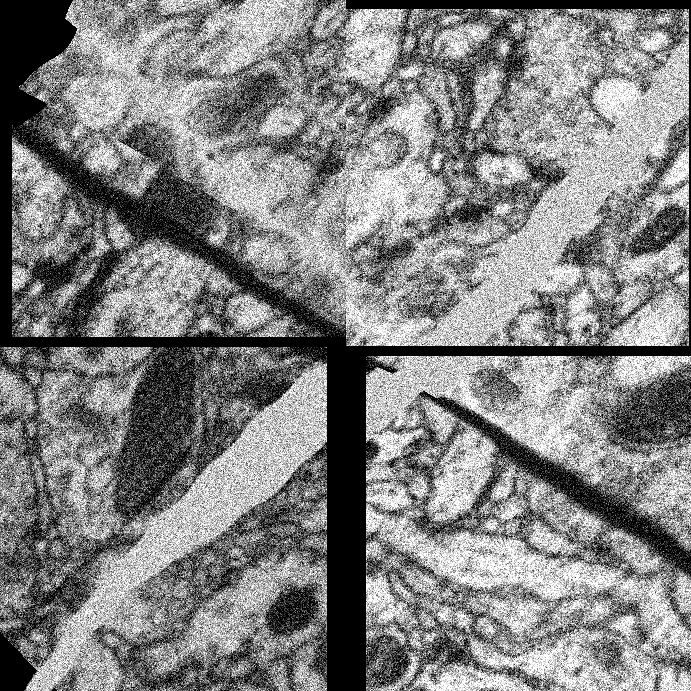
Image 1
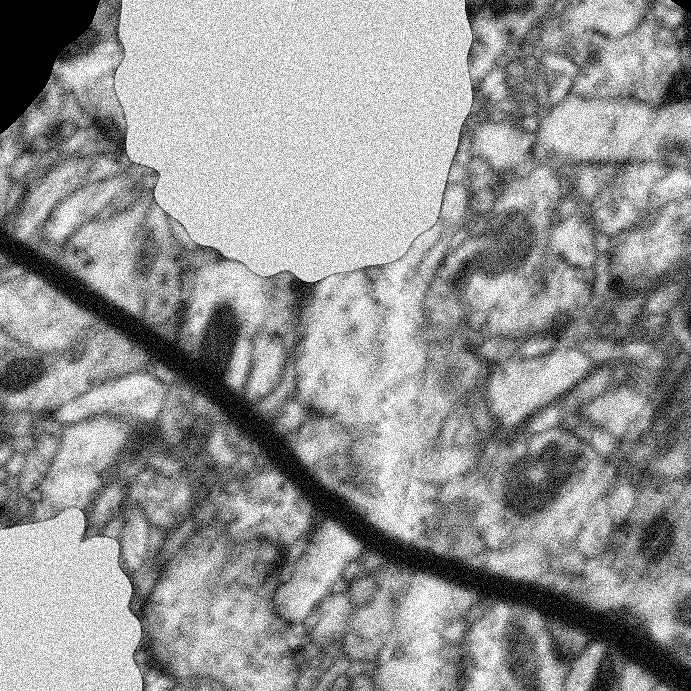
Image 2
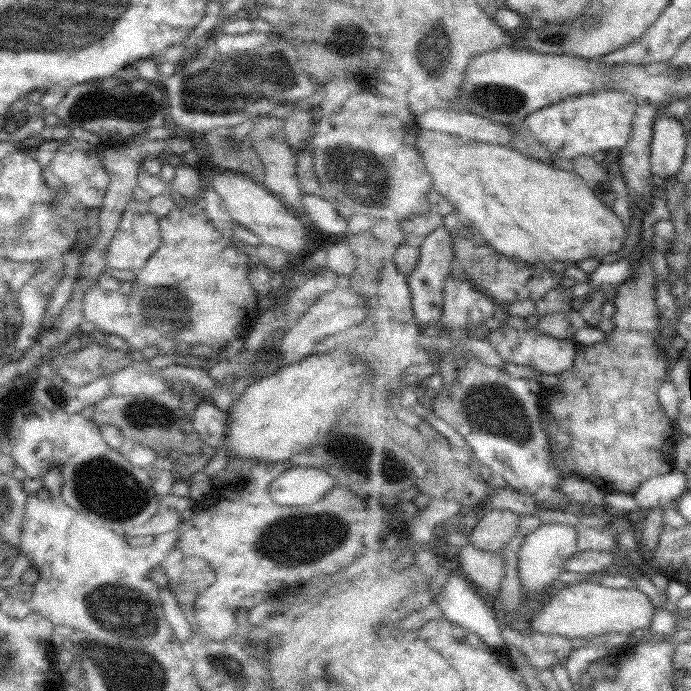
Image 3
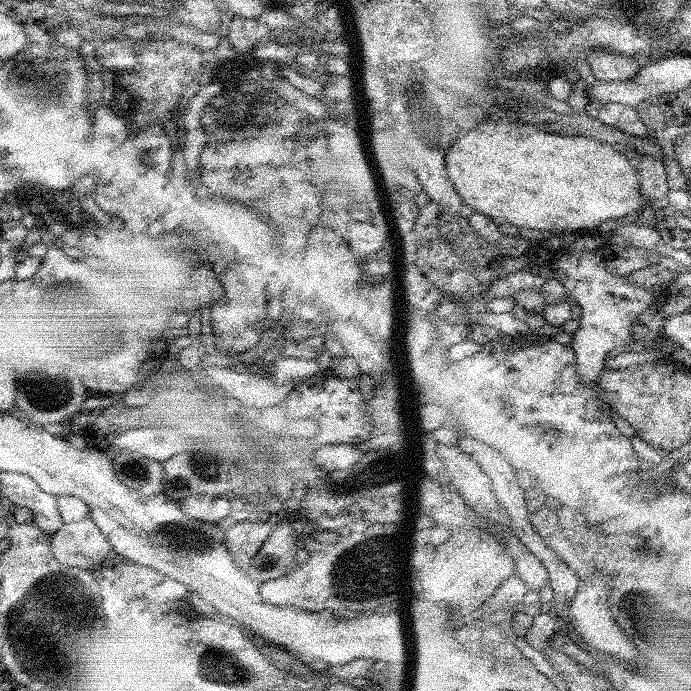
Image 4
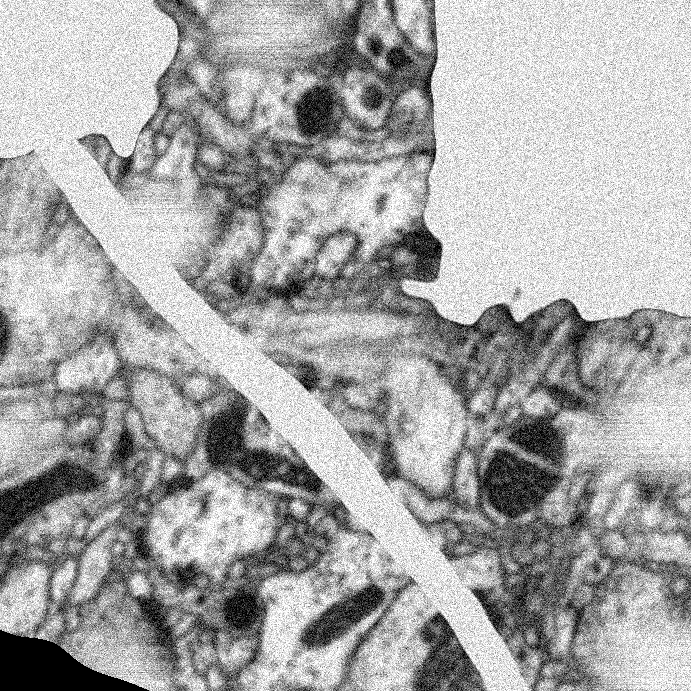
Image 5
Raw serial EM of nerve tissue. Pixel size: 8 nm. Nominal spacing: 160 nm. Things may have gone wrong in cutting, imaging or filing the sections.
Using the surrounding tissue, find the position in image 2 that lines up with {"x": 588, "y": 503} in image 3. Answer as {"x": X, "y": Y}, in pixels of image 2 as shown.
{"x": 145, "y": 565}

